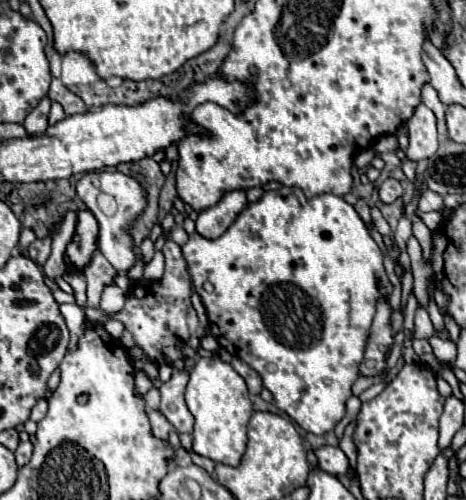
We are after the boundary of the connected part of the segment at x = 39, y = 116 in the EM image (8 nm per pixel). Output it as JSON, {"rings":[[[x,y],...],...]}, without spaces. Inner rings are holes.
{"rings":[[[43,97],[43,101],[39,101],[39,105],[25,117],[23,121],[23,127],[29,135],[35,135],[35,133],[43,133],[49,125],[47,125],[47,115],[49,115],[49,107],[51,107],[51,101],[49,97]]]}

